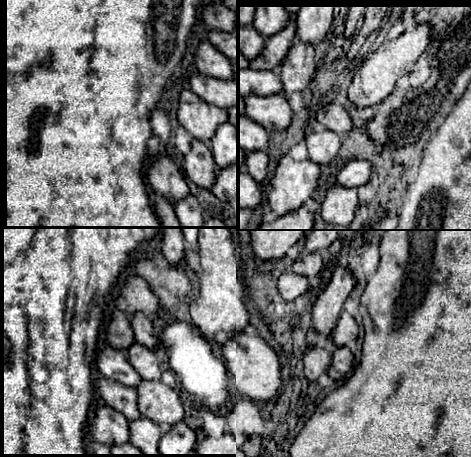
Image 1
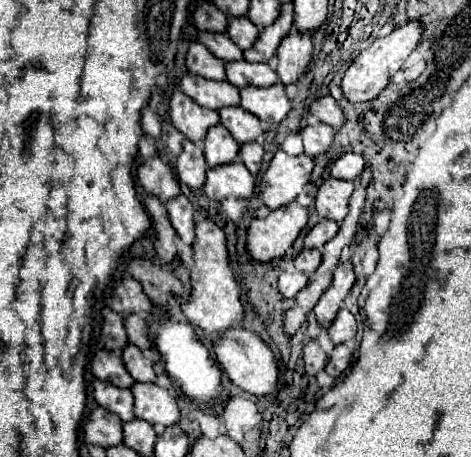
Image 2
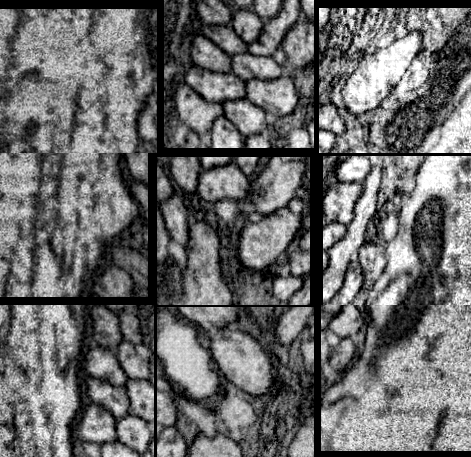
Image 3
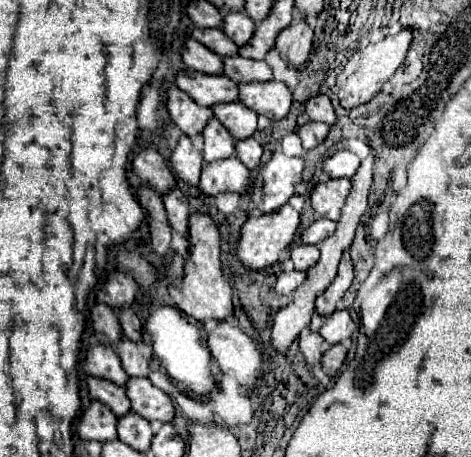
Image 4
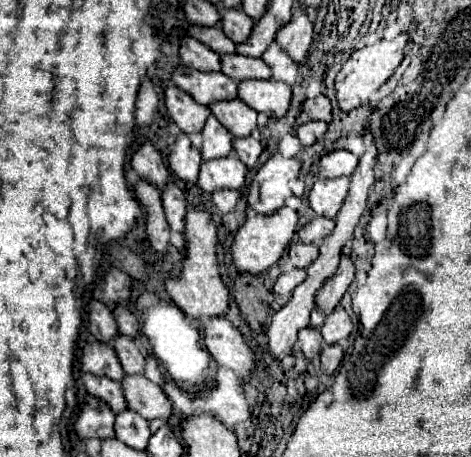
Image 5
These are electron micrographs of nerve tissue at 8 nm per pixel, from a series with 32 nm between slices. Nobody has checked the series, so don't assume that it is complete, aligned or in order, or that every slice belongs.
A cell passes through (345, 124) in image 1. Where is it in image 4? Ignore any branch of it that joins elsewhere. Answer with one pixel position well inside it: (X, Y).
(320, 108)

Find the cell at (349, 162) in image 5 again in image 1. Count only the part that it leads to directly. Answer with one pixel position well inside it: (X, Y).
(357, 173)

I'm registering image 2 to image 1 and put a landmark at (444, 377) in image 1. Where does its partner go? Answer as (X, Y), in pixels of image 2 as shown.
(444, 375)

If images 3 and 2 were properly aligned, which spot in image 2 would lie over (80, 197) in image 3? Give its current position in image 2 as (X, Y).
(89, 205)

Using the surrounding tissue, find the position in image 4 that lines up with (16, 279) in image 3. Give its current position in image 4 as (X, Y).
(25, 287)

